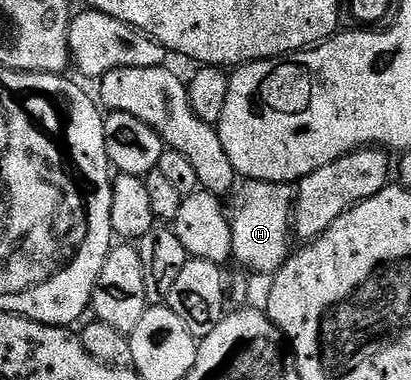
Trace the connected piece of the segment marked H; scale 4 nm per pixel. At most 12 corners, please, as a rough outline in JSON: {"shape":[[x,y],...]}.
{"shape":[[255,183],[232,216],[233,259],[272,276],[291,254],[295,191]]}

